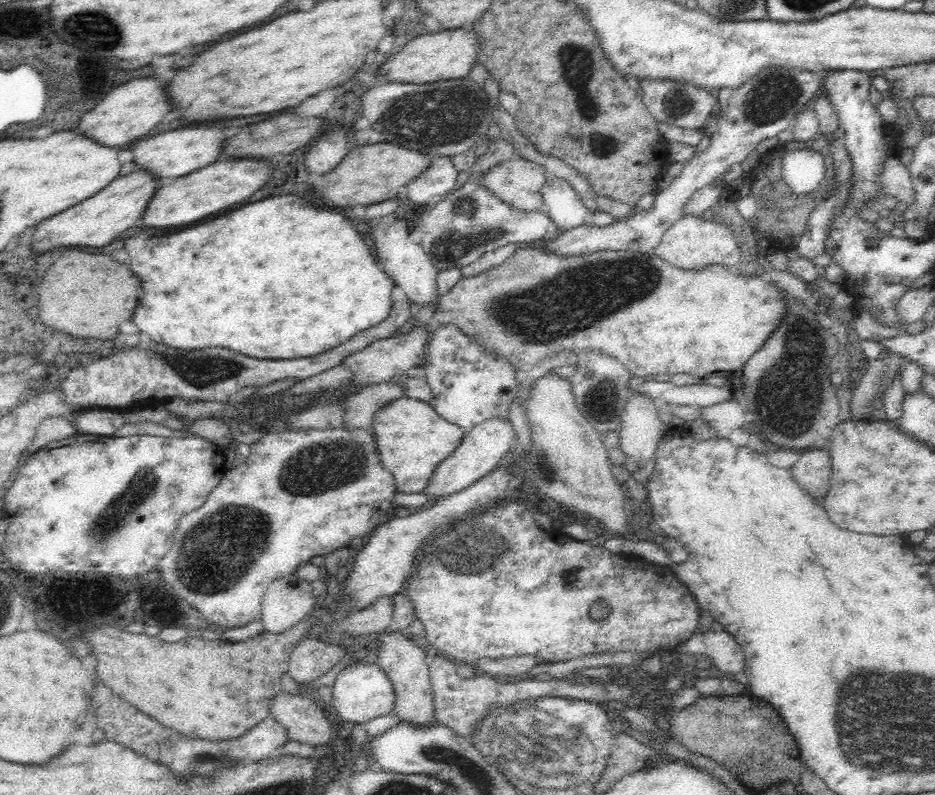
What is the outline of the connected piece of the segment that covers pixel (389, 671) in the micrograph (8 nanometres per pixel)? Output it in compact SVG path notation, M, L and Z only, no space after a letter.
M395 628L381 632L376 635L380 640L378 646L377 661L375 662L390 678L395 693L395 704L392 710L397 721L408 721L418 726L436 725L434 694L431 690L431 679L429 676L429 665L426 657L430 650L406 632Z

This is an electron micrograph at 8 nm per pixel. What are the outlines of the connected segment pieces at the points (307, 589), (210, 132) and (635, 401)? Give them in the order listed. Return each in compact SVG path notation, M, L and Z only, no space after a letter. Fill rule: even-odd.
M296 573L288 574L278 580L273 580L264 593L260 608L260 620L264 631L271 634L281 634L296 627L309 613L313 613L317 598L312 595L312 585Z
M198 126L198 128L180 128L180 130L168 130L164 134L156 134L154 138L140 140L132 148L135 169L144 169L152 173L156 179L178 178L184 174L190 174L192 170L204 168L218 160L222 152L222 144L226 140L224 134L220 134L222 128L218 126Z
M634 392L626 403L617 431L619 449L639 468L644 468L668 429L660 420L653 399Z

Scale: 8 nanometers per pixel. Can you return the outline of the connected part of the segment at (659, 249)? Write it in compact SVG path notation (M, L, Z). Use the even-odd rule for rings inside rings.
M683 216L675 222L661 238L660 244L656 246L655 250L651 253L662 257L671 266L676 268L684 268L684 270L700 270L704 266L722 265L726 268L734 269L740 263L741 250L737 245L737 239L733 234L731 227L728 227L723 222L717 223L715 220L703 218L703 216Z

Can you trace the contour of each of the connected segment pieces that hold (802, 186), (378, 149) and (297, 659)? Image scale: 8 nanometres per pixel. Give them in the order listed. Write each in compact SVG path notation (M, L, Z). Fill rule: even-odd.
M809 149L787 152L781 162L781 177L797 196L823 187L825 172L823 155Z
M382 142L358 146L349 150L348 156L340 166L326 174L326 188L318 190L318 196L336 206L362 206L377 204L386 200L396 199L398 191L416 176L425 172L431 164L432 157L421 154L407 147L396 146L395 143Z
M304 638L290 656L287 674L296 683L307 684L324 676L339 661L350 657L351 651L345 646L320 642L314 638Z

